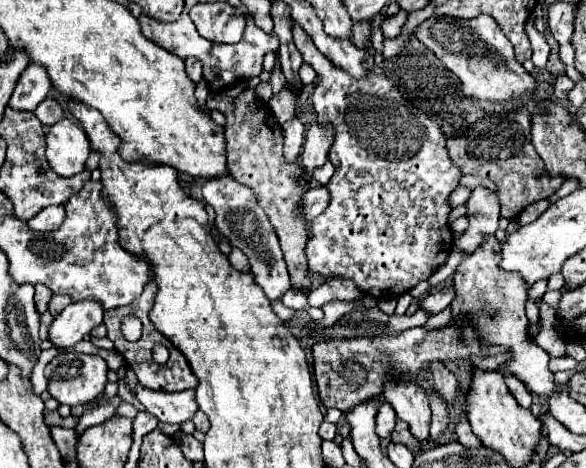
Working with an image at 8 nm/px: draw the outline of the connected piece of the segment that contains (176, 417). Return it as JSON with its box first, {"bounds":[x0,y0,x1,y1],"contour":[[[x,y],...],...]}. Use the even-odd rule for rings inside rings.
{"bounds":[136,385,198,425],"contour":[[[138,385],[136,399],[146,407],[146,411],[156,415],[158,421],[180,425],[184,421],[190,421],[198,411],[194,393],[196,393],[194,389],[180,391],[180,393],[150,391],[150,389]]]}

